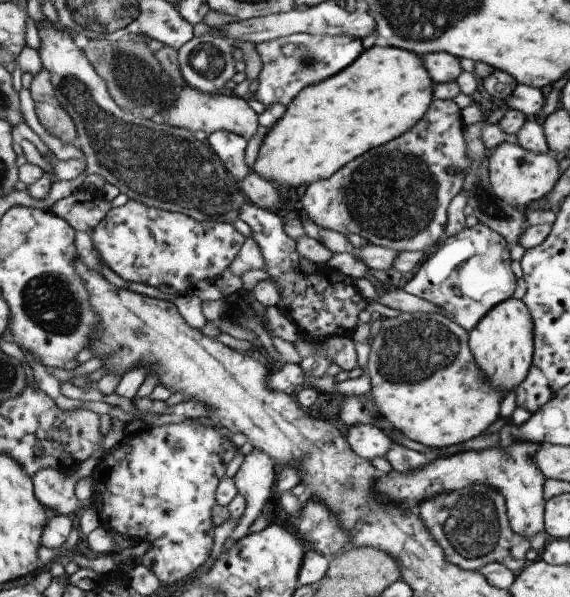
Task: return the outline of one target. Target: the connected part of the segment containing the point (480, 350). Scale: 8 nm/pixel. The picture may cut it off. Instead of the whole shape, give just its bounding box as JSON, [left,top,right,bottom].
[470,297,534,392]

